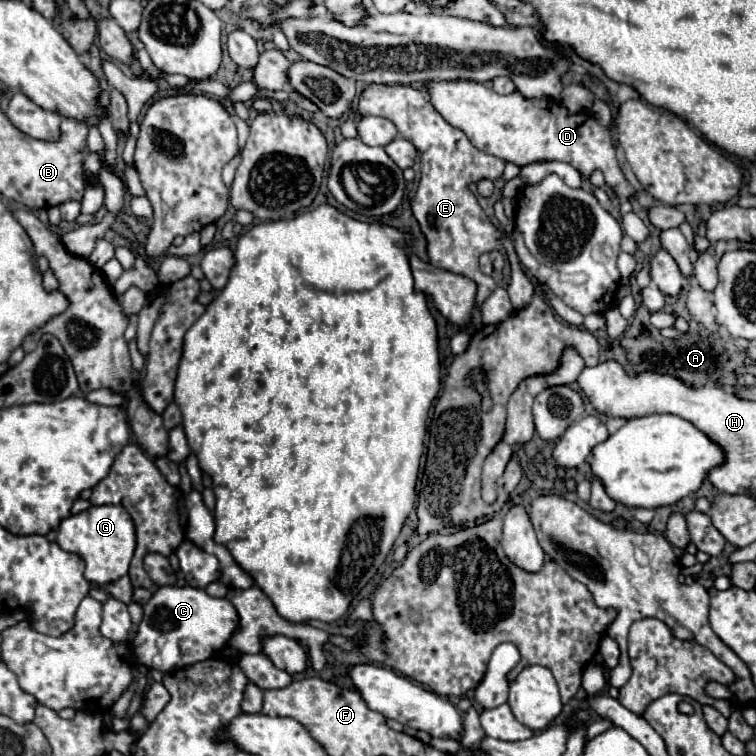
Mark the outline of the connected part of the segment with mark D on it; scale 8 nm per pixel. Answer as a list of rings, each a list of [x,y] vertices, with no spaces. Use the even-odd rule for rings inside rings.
[[[451,80],[451,82],[429,82],[427,90],[431,94],[431,102],[437,108],[437,112],[455,128],[463,130],[471,144],[479,148],[481,152],[487,152],[491,156],[501,158],[503,162],[513,162],[517,166],[525,166],[529,162],[543,162],[543,160],[559,160],[567,162],[577,172],[581,172],[583,178],[589,178],[593,170],[601,170],[605,174],[607,186],[613,190],[617,198],[633,198],[635,188],[627,182],[621,164],[617,160],[617,148],[613,142],[613,136],[607,126],[601,126],[599,120],[589,114],[589,112],[577,112],[571,114],[567,108],[561,104],[555,104],[553,100],[533,100],[521,96],[521,92],[511,92],[511,94],[497,94],[489,86],[471,82],[471,80]]]

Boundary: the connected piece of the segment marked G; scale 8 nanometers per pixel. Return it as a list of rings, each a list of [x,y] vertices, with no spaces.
[[[119,504],[91,506],[85,512],[65,518],[57,532],[57,544],[65,552],[73,552],[85,562],[85,578],[91,584],[109,584],[127,574],[135,550],[135,528],[131,516]]]

